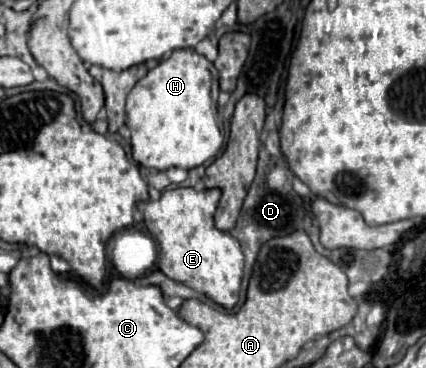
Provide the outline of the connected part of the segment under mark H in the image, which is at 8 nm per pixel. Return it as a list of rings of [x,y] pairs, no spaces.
[[[193,48],[173,50],[169,58],[163,58],[153,70],[149,70],[129,92],[125,106],[125,124],[131,132],[133,160],[149,170],[167,170],[171,166],[191,170],[215,158],[223,146],[223,134],[217,126],[217,106],[211,98],[213,64],[197,54]]]

